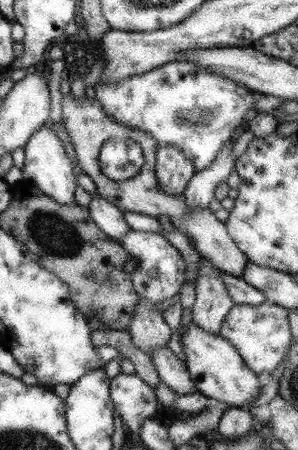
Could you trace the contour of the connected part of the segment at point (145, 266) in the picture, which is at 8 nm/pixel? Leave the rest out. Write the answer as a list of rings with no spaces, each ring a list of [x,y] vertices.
[[[131,229],[127,235],[124,235],[120,245],[136,262],[131,280],[138,297],[144,296],[150,302],[161,304],[164,299],[172,299],[174,295],[180,293],[184,286],[186,262],[180,251],[177,251],[168,239],[159,233]]]

